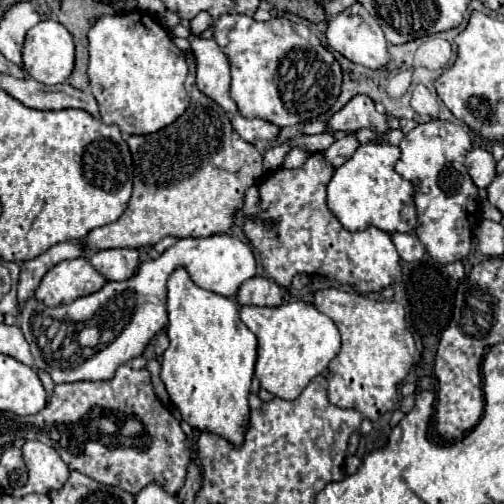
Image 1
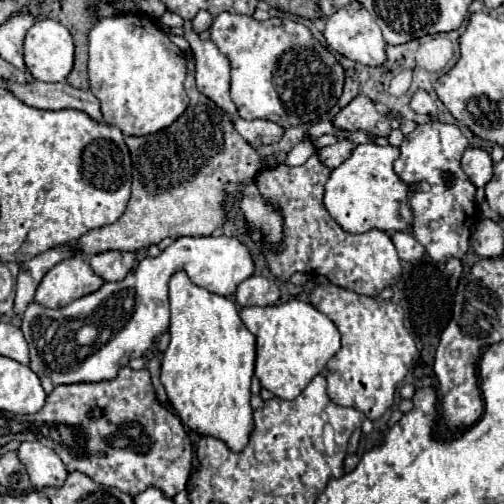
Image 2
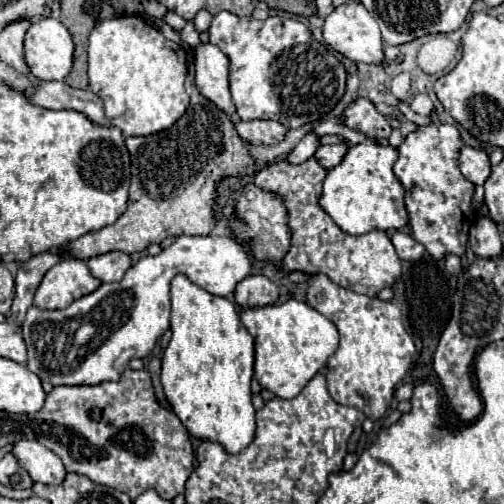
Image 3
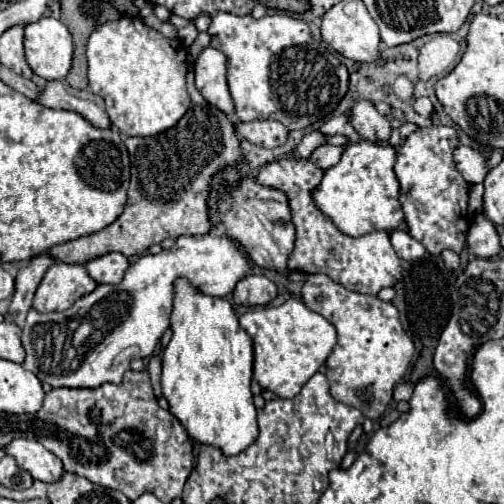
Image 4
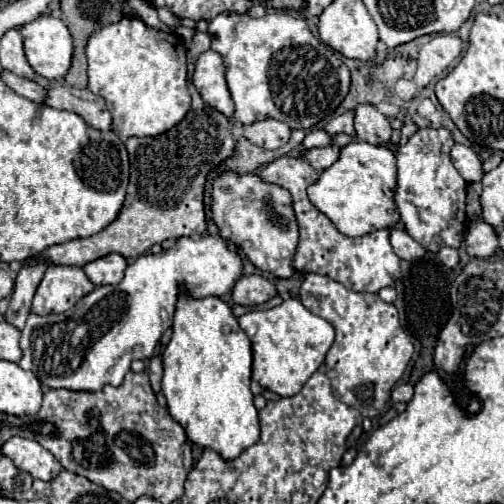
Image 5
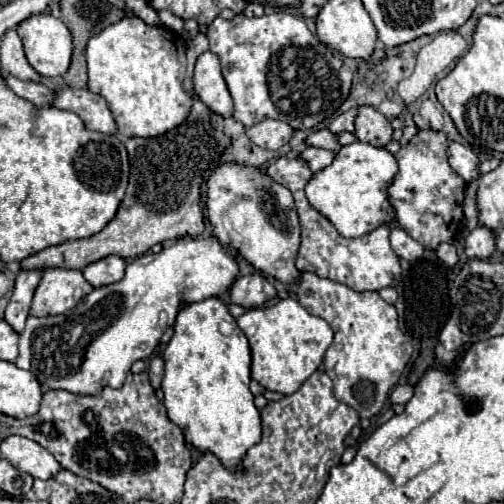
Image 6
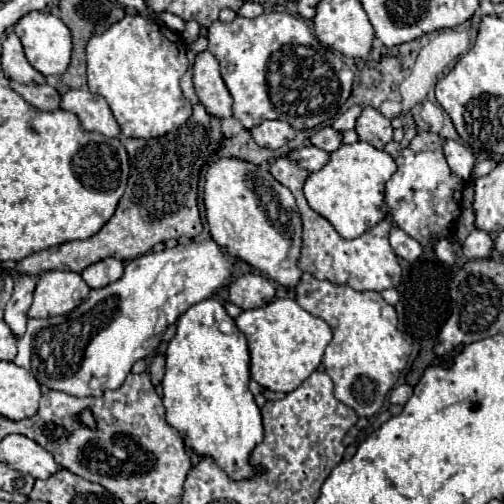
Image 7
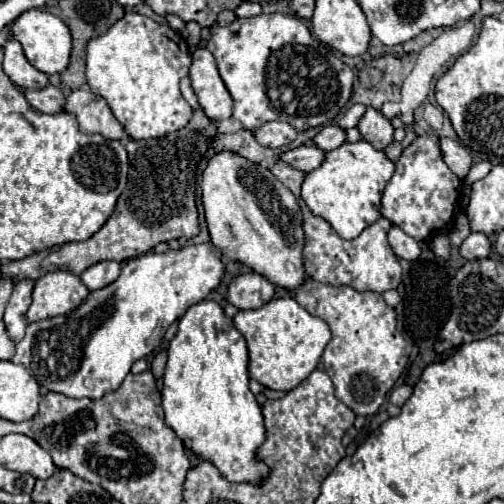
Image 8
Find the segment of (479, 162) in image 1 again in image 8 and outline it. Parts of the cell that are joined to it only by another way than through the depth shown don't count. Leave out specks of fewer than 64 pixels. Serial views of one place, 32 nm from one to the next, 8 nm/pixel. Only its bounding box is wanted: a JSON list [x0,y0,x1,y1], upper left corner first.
[440,138,474,178]

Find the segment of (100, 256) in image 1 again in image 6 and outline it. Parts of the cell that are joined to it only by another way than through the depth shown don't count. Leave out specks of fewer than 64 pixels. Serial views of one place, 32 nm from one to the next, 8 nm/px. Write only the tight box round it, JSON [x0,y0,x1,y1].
[82,254,126,288]

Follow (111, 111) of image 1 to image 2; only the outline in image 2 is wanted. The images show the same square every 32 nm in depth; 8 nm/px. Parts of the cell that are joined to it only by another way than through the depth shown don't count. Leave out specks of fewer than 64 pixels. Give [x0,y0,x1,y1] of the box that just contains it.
[88,14,188,136]

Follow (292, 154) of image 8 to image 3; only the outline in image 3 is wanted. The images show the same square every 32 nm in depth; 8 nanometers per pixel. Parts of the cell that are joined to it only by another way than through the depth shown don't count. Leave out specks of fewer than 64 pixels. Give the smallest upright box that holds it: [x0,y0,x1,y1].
[316,142,350,170]

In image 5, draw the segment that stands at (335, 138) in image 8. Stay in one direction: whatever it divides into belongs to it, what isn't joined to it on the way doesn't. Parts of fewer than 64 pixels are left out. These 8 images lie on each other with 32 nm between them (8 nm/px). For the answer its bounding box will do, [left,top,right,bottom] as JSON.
[300,130,330,154]

